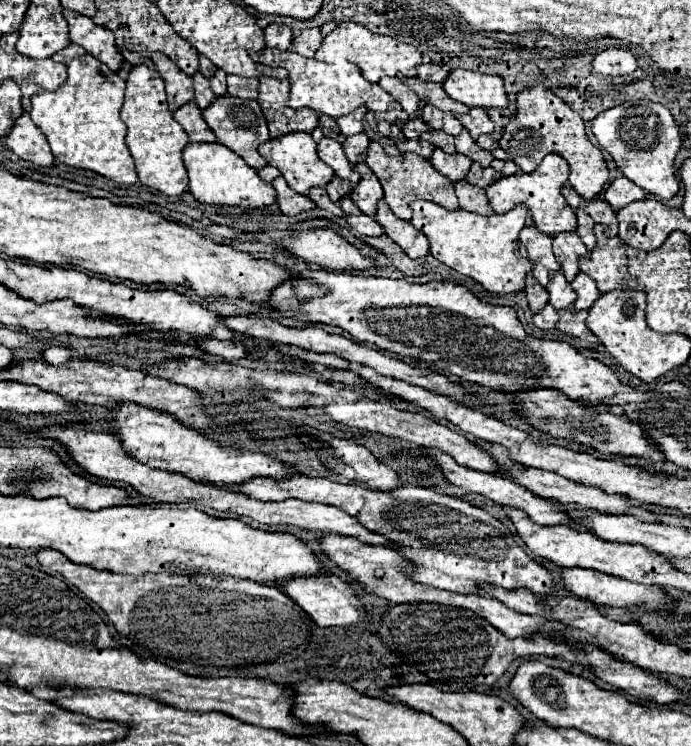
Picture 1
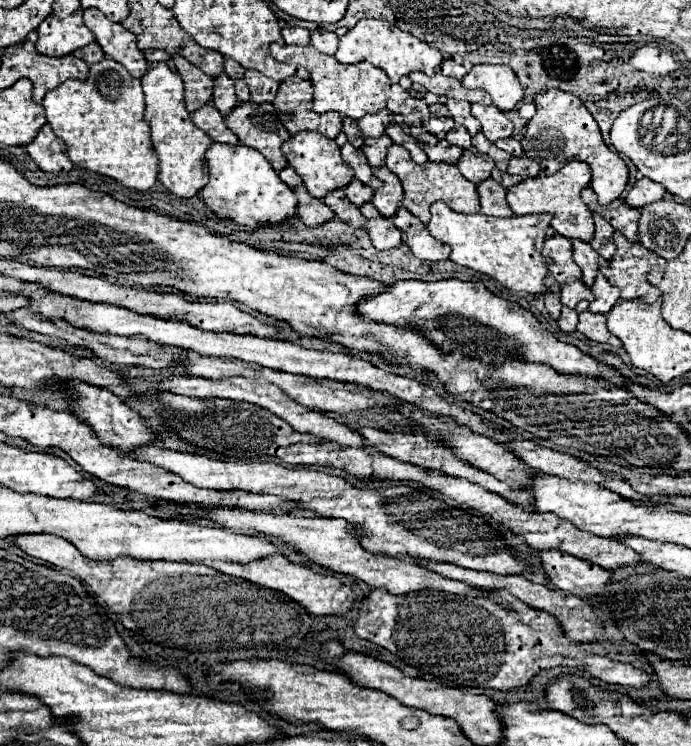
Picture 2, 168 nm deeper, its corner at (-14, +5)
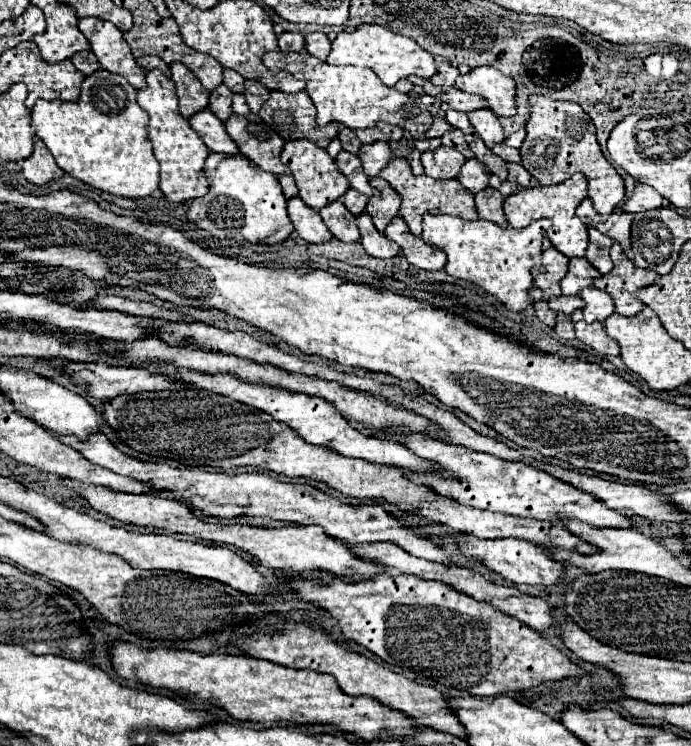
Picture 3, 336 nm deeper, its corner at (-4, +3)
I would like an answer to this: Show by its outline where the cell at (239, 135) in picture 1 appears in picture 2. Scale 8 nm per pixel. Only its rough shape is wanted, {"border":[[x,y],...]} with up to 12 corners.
{"border":[[241,102],[225,124],[277,172],[289,132],[273,104]]}

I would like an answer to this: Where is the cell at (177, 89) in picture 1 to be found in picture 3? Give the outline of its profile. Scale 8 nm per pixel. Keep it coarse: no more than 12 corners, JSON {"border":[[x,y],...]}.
{"border":[[181,62],[169,64],[179,112],[189,118],[209,104],[209,92]]}

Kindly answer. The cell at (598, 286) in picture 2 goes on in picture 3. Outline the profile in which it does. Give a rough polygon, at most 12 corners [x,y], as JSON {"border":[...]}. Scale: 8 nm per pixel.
{"border":[[585,288],[585,322],[605,322],[615,312],[605,290]]}

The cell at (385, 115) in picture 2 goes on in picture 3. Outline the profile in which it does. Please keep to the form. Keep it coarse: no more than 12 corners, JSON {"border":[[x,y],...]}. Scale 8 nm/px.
{"border":[[387,122],[357,130],[363,144],[401,140],[403,130]]}

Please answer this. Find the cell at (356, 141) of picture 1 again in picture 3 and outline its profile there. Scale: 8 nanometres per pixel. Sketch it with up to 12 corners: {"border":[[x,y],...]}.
{"border":[[387,142],[361,146],[357,154],[369,178],[389,164],[393,152]]}

